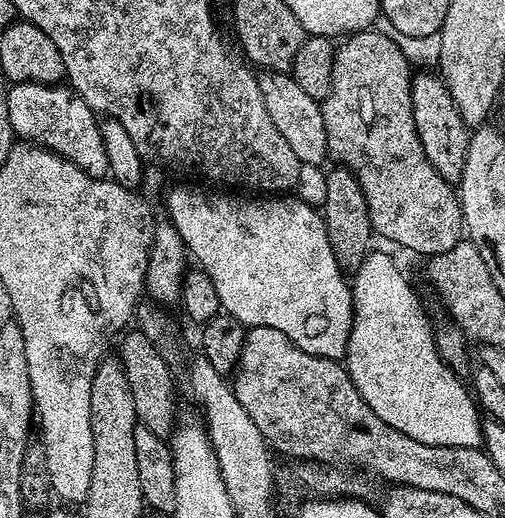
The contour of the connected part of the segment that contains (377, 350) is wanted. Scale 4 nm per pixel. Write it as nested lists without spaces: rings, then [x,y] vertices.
[[[369,252],[365,259],[360,262],[358,268],[354,271],[351,282],[351,293],[353,295],[353,327],[349,333],[349,342],[346,344],[346,356],[344,364],[353,381],[353,385],[360,391],[361,398],[368,403],[368,407],[376,413],[390,427],[395,427],[398,431],[403,431],[404,435],[416,439],[417,442],[428,446],[454,446],[468,447],[469,449],[479,448],[482,445],[482,417],[477,402],[472,398],[469,388],[464,387],[459,374],[454,373],[442,359],[439,352],[436,351],[434,331],[432,321],[429,321],[424,307],[417,295],[412,289],[405,275],[398,269],[393,259],[386,253]]]

